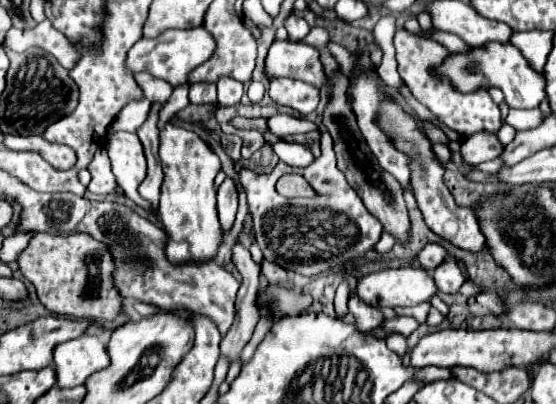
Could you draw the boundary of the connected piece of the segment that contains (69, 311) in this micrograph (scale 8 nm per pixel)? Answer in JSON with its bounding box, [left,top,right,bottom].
[17,234,123,320]

